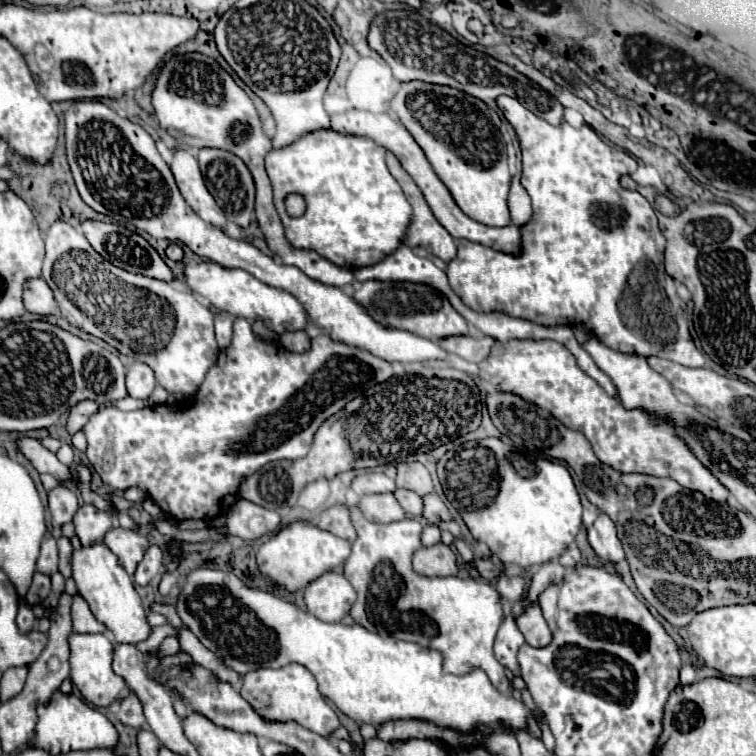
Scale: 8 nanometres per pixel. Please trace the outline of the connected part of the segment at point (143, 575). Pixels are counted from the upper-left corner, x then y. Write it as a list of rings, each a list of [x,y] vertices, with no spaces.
[[[151,546],[145,552],[145,558],[139,562],[135,576],[133,576],[139,586],[147,586],[155,578],[155,574],[161,572],[161,558],[163,558],[163,552],[157,546]]]

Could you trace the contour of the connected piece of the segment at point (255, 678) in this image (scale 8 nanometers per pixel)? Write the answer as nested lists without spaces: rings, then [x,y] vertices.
[[[287,664],[283,668],[261,668],[243,676],[241,696],[263,716],[269,720],[295,720],[303,728],[317,732],[321,736],[329,736],[331,730],[339,728],[337,714],[325,702],[325,698],[317,690],[317,682],[313,674],[301,664]]]

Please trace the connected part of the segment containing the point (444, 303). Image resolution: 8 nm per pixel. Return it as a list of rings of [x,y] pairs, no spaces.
[[[369,280],[355,292],[355,300],[381,324],[403,328],[429,340],[441,340],[445,336],[467,334],[467,320],[449,304],[445,294],[437,292],[427,284],[413,282],[381,282]]]

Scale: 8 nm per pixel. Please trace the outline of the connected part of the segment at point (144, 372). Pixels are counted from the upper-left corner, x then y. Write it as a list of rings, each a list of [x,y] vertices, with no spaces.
[[[135,362],[127,372],[127,390],[133,398],[149,398],[149,394],[155,388],[155,376],[153,370],[147,364]]]

